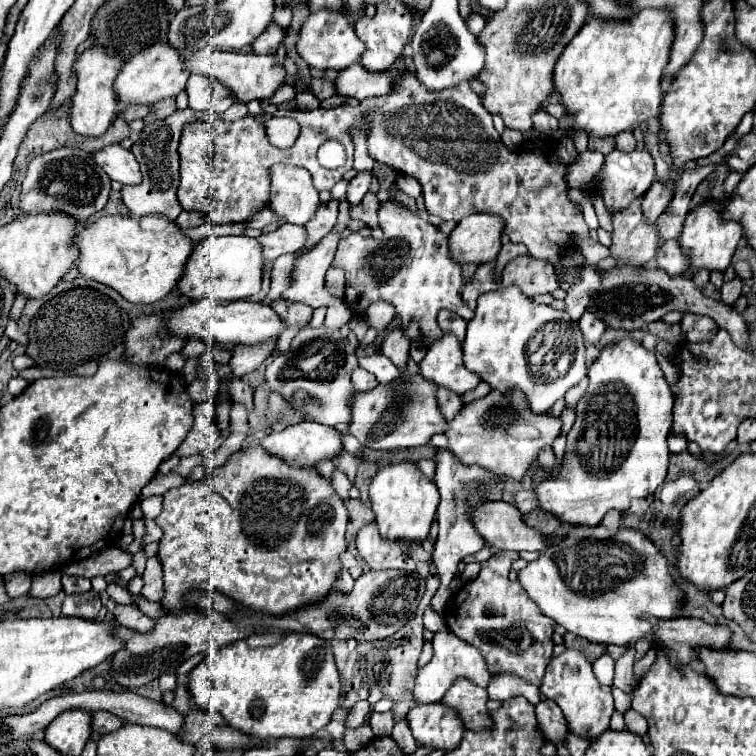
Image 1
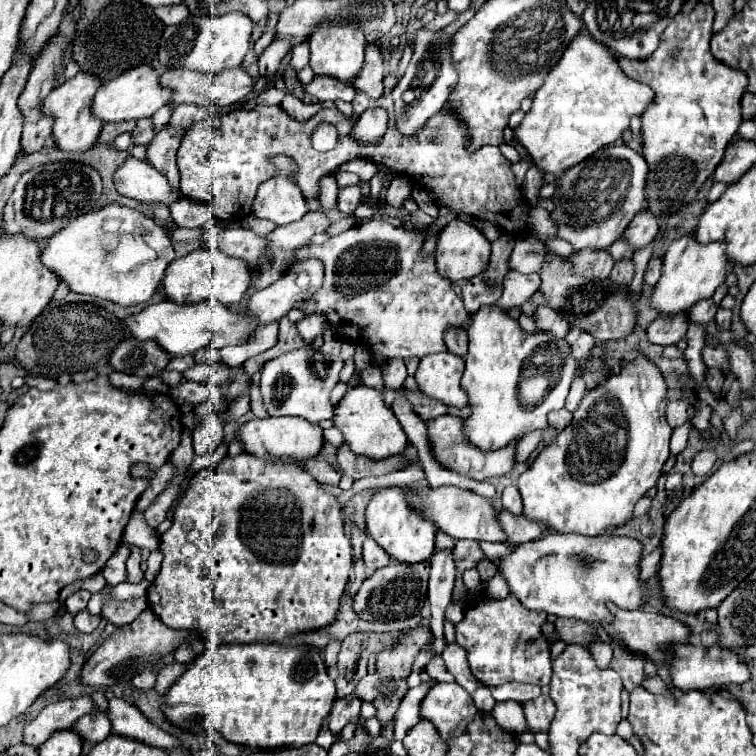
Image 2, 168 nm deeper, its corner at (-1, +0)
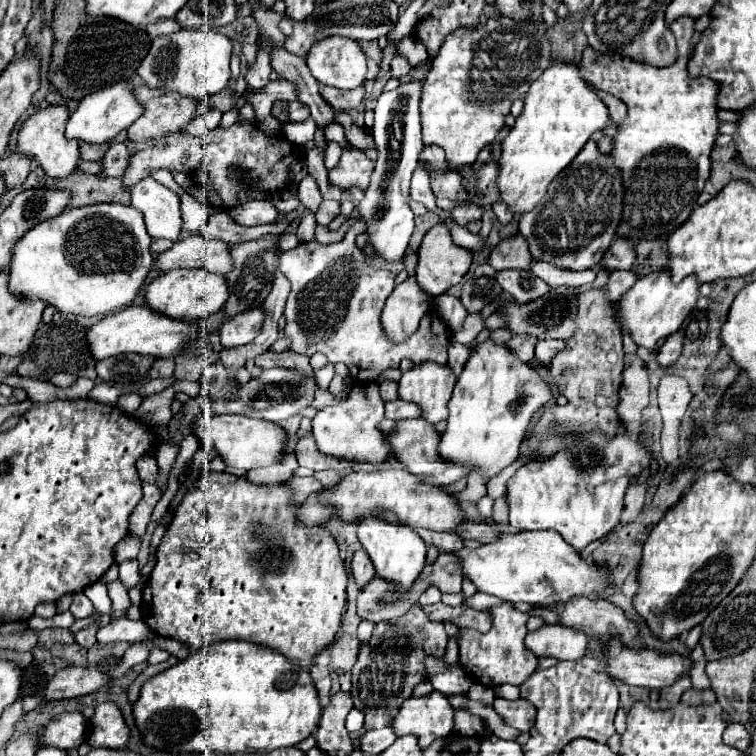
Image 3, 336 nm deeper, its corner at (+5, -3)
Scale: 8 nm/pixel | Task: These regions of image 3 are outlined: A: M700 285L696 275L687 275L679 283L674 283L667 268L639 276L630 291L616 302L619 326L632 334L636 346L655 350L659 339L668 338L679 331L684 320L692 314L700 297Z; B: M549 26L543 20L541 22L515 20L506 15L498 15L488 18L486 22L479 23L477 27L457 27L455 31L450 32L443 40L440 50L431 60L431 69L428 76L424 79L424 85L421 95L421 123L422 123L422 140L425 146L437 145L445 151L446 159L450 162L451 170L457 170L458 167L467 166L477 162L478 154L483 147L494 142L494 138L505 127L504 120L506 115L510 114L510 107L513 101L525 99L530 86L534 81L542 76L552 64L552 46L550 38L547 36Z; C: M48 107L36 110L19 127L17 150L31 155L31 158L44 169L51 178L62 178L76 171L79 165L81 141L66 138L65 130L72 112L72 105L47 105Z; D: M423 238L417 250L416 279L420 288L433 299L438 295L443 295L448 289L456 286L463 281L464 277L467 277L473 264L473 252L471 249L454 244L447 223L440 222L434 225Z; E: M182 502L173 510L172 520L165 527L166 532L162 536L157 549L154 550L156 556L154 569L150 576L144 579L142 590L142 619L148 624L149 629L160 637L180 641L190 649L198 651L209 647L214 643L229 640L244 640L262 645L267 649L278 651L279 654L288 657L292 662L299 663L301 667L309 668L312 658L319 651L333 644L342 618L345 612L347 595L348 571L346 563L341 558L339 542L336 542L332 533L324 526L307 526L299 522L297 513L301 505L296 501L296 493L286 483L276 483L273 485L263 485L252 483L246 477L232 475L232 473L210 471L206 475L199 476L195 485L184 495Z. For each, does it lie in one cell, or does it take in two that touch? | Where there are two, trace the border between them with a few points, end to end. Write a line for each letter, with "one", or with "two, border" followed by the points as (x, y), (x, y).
A: one
B: one
C: one
D: one
E: one

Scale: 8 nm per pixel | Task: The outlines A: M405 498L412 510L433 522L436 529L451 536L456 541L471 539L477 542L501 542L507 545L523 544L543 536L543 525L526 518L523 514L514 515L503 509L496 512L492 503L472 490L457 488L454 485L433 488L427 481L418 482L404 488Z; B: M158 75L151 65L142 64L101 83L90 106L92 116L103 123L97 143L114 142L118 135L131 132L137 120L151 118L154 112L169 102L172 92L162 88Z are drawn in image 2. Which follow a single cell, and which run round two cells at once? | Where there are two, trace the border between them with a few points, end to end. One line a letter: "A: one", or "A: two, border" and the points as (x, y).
A: two, border (498, 512), (497, 521), (505, 535), (506, 542)
B: two, border (135, 121), (129, 119), (103, 124)

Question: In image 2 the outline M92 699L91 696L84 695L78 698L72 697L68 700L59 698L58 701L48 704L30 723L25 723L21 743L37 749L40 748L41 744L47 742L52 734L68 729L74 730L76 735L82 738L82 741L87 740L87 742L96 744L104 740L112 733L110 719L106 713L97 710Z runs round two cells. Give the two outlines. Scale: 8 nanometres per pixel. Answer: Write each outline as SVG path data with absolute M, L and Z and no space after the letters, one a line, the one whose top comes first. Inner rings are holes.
M84 695L72 699L59 698L48 704L30 723L25 723L21 743L31 748L40 748L52 734L60 730L71 729L81 716L97 711L93 698Z
M98 710L81 716L79 720L76 720L71 730L74 730L76 735L82 738L82 741L87 740L92 744L104 740L112 733L110 719L106 713Z

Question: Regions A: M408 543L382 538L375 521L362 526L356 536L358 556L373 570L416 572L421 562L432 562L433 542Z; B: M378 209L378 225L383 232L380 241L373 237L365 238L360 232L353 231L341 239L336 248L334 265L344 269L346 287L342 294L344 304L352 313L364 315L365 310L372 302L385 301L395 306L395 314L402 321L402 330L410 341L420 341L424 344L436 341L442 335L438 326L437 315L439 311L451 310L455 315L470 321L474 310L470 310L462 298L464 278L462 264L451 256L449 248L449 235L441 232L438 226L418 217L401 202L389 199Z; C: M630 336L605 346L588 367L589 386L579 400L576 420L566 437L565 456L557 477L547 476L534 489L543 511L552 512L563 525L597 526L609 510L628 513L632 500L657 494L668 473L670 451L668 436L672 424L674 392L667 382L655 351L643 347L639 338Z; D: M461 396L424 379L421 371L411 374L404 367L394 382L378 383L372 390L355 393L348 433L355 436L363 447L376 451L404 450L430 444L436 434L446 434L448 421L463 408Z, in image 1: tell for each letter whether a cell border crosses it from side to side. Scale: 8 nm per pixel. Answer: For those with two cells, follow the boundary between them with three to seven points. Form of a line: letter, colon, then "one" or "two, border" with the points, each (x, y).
A: one
B: one
C: one
D: two, border (438, 387), (435, 390), (435, 399), (439, 410), (447, 421)

